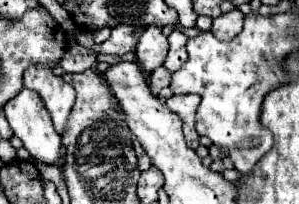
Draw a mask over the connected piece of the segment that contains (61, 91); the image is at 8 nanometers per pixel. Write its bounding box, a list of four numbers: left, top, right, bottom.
[24,65,76,135]

